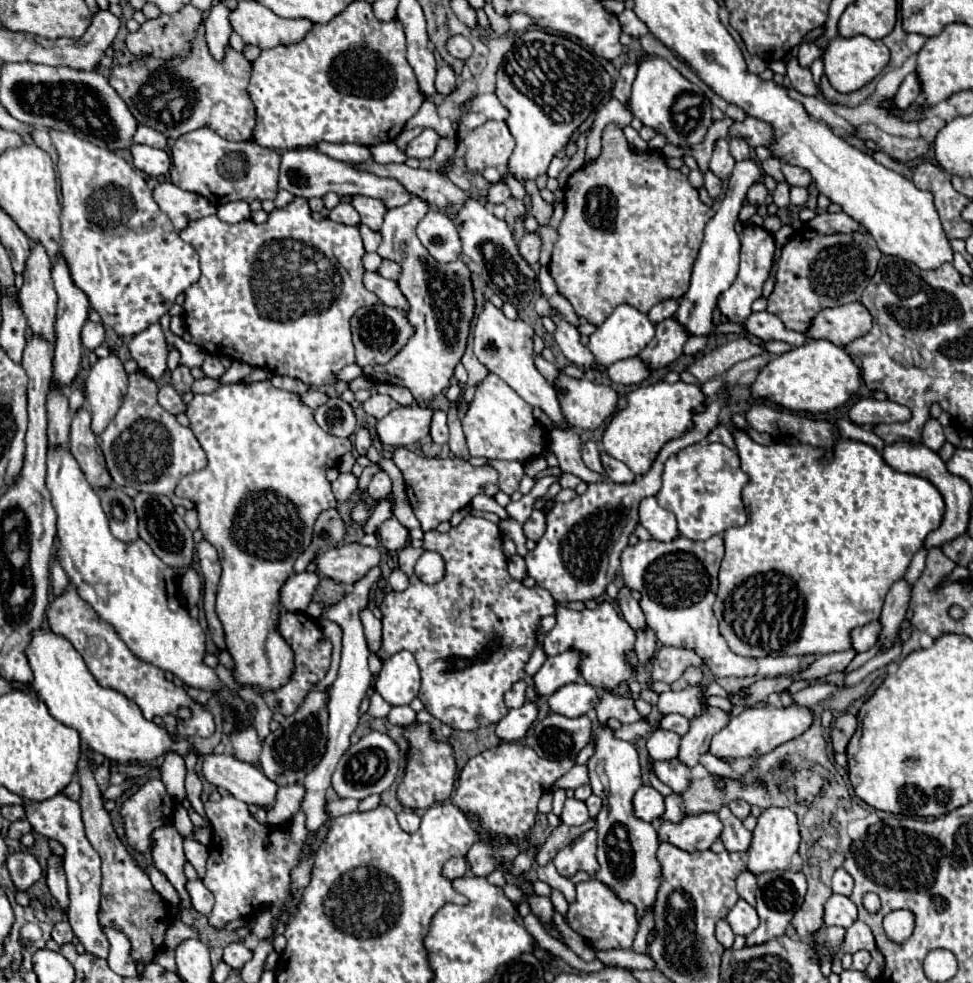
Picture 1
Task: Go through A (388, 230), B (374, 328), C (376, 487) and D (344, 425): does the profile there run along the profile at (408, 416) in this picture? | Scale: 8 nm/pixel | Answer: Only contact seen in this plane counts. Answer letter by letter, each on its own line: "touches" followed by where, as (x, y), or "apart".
A: touches (421, 403)
B: apart
C: apart
D: apart

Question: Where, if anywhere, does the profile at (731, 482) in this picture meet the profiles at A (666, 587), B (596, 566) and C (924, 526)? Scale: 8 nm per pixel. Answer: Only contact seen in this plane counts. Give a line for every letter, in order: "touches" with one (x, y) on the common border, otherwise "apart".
A: touches (699, 540)
B: touches (671, 455)
C: touches (742, 471)

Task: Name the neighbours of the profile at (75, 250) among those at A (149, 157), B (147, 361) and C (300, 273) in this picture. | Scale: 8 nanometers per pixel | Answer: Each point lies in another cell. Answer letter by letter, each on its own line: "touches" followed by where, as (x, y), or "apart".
A: touches (139, 170)
B: touches (142, 330)
C: touches (197, 256)

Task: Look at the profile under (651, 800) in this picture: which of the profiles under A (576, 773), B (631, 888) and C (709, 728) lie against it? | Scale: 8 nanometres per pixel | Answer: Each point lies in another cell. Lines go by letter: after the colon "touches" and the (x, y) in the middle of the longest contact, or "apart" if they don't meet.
A: apart
B: touches (633, 809)
C: apart

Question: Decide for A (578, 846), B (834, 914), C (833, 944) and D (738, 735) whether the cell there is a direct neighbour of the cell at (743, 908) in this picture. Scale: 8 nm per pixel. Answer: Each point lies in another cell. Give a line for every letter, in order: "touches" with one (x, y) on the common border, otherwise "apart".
A: apart
B: apart
C: apart
D: apart

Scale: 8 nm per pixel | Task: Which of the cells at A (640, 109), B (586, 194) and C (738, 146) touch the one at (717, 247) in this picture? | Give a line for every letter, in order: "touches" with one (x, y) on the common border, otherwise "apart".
A: apart
B: touches (697, 253)
C: touches (744, 158)

